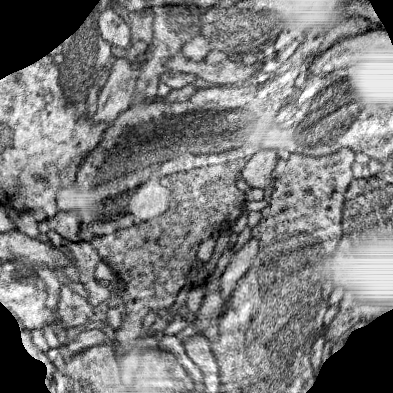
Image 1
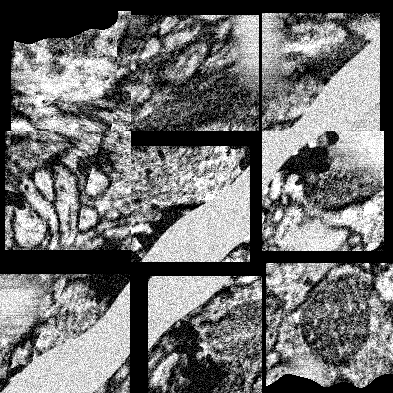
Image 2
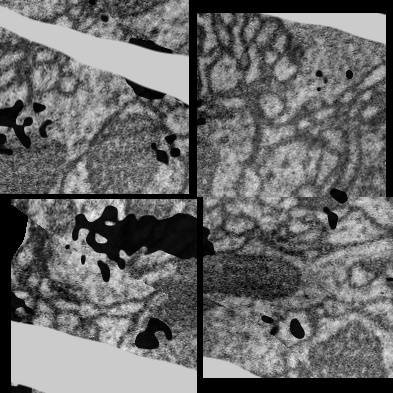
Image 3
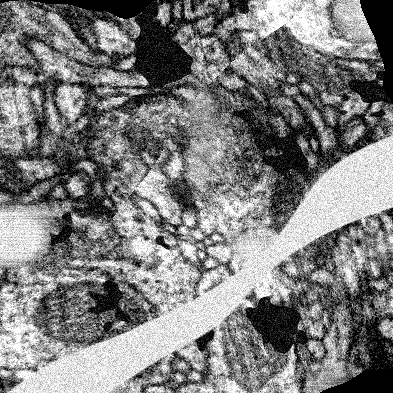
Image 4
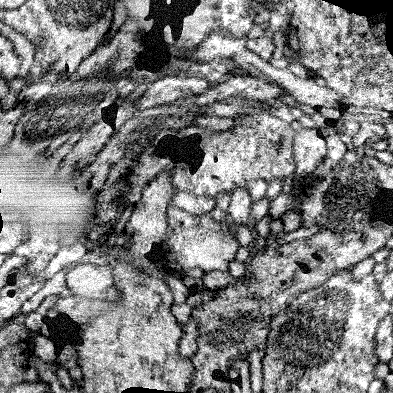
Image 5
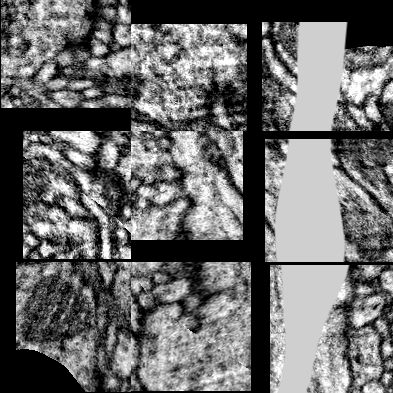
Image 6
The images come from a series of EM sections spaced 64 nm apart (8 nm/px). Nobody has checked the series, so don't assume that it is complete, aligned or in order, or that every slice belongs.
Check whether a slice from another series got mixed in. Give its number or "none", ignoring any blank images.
none

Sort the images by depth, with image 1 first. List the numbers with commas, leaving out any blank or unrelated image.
1, 3, 2, 4, 5, 6

